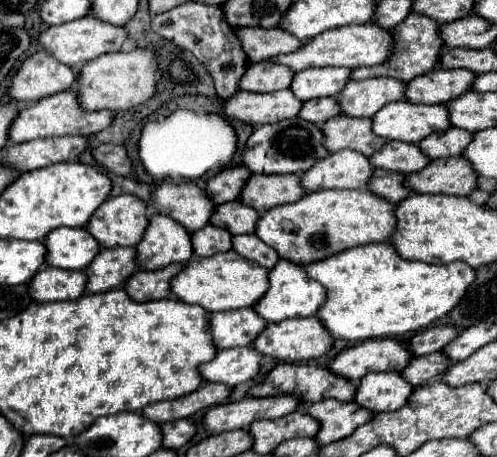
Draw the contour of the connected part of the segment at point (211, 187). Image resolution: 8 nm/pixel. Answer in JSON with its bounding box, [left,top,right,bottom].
[205,168,251,204]

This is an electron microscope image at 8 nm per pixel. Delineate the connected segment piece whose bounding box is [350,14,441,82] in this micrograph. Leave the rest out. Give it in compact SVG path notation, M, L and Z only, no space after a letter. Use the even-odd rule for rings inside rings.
M409 14L399 26L395 26L391 30L391 36L393 36L393 50L391 50L391 56L383 62L383 64L377 64L377 66L365 66L355 68L351 72L350 79L353 80L365 80L367 78L373 78L377 76L391 76L395 80L401 80L401 82L407 82L419 74L425 74L429 72L429 66L433 68L435 66L435 58L439 58L437 54L437 42L439 42L439 50L441 50L441 40L437 36L437 30L439 30L439 24L435 24L435 20L431 18L425 18L421 14ZM421 66L421 70L414 70L414 67Z

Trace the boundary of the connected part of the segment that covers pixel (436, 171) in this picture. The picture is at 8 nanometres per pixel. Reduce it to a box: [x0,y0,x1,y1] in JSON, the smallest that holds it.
[403,156,477,196]

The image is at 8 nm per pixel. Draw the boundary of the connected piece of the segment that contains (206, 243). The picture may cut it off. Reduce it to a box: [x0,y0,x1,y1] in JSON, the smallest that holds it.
[191,224,231,256]

